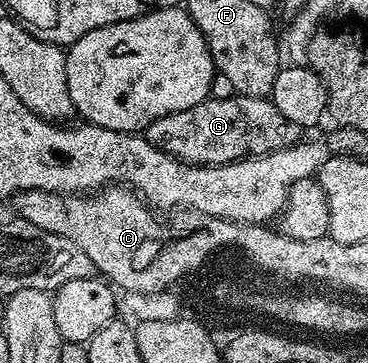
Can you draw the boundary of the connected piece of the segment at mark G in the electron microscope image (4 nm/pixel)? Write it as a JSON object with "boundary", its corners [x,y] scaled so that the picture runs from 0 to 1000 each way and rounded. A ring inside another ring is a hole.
{"boundary":[[[649,259],[609,275],[568,267],[533,295],[440,320],[405,344],[391,375],[427,410],[516,452],[609,455],[802,399],[815,383],[815,358],[788,328],[772,328],[742,275]]]}

